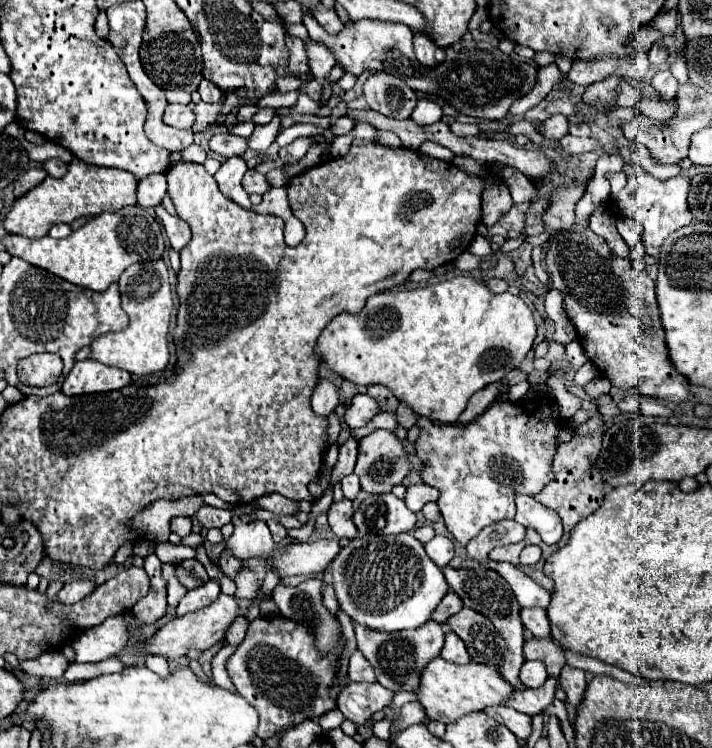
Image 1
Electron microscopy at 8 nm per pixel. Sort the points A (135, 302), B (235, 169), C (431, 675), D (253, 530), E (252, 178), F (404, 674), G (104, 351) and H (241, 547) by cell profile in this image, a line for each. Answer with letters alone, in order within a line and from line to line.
A G
B
C
D H
E
F

